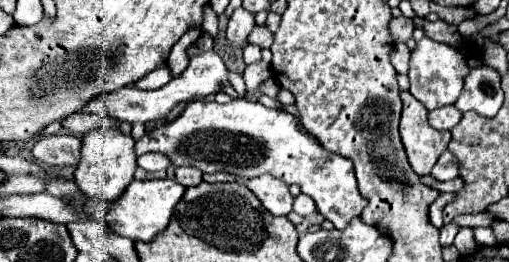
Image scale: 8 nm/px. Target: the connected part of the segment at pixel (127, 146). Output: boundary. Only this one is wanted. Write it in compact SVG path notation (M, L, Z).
M94 129L82 139L82 159L76 167L74 181L86 197L102 203L114 203L118 201L118 197L122 197L126 185L130 185L130 181L134 179L134 169L134 139L116 129Z

